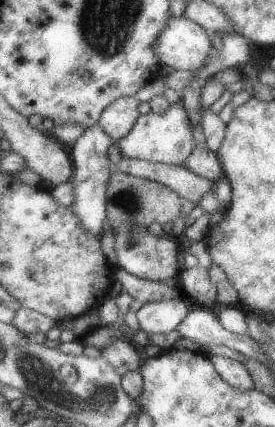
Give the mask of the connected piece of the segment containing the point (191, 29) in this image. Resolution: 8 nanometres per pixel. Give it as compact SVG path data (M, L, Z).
M171 16L160 30L154 50L162 65L193 72L206 64L213 53L210 33L198 23Z

